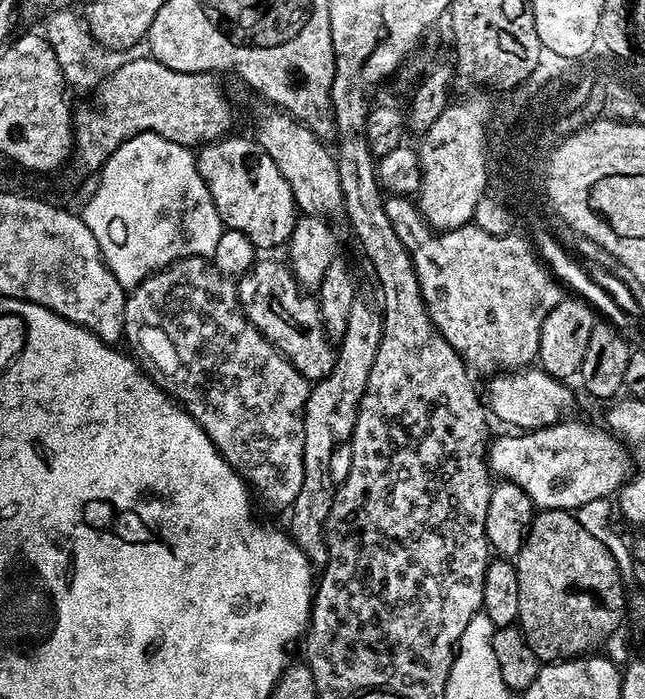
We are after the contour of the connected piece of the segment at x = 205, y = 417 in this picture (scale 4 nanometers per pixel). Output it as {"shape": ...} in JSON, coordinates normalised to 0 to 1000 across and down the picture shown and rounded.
{"shape":[[[313,366],[285,368],[257,379],[254,385],[245,385],[236,395],[229,395],[217,408],[197,419],[192,431],[192,486],[195,492],[200,492],[197,496],[214,511],[223,534],[257,565],[267,568],[281,584],[287,584],[313,609],[313,615],[319,615],[326,632],[332,632],[332,638],[341,645],[347,660],[388,694],[389,702],[400,711],[402,720],[405,715],[416,727],[440,725],[440,730],[451,728],[456,712],[462,712],[462,700],[468,697],[471,588],[478,574],[481,546],[388,462],[384,451],[375,439],[375,423],[369,416],[367,402],[353,391],[338,386],[327,371]]]}

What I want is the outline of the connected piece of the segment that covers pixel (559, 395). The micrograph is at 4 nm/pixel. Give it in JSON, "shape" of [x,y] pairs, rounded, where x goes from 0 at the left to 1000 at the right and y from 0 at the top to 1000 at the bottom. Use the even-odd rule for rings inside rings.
{"shape":[[[820,524],[811,529],[794,529],[786,535],[769,535],[757,549],[753,572],[760,589],[781,607],[795,607],[800,615],[847,612],[851,607],[865,607],[882,594],[887,584],[887,561],[882,551],[862,544],[853,535],[839,532],[836,525]]]}

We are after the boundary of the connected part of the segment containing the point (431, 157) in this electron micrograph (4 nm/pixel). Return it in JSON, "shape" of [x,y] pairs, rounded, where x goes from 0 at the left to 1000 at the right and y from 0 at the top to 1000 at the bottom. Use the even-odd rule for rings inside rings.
{"shape":[[[732,137],[727,143],[713,143],[709,146],[696,147],[695,156],[685,163],[685,169],[679,169],[679,175],[673,175],[673,180],[667,180],[664,189],[656,190],[653,206],[648,206],[648,216],[651,219],[651,273],[648,276],[648,303],[654,310],[659,309],[667,319],[671,320],[671,328],[693,329],[696,326],[713,326],[719,320],[730,316],[735,306],[735,295],[741,295],[741,286],[747,283],[750,278],[750,269],[757,263],[757,252],[760,242],[760,223],[753,213],[753,173],[760,166],[760,149],[749,143],[744,137]]]}

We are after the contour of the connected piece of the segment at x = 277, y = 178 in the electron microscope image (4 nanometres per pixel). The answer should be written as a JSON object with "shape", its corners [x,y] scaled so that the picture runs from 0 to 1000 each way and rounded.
{"shape":[[[366,193],[318,206],[304,217],[304,236],[326,272],[326,283],[332,283],[341,316],[349,326],[381,335],[400,358],[445,351],[462,308],[450,260],[437,255],[425,226],[395,199]]]}

